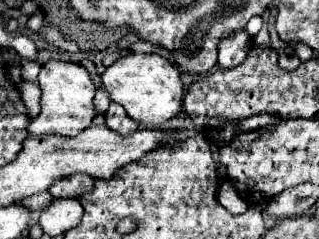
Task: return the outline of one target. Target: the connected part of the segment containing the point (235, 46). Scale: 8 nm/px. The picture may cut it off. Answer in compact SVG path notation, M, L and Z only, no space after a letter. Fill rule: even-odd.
M245 28L235 30L227 38L221 38L221 42L217 44L217 50L219 50L217 64L221 68L239 66L249 54L249 46L253 46L253 36Z

